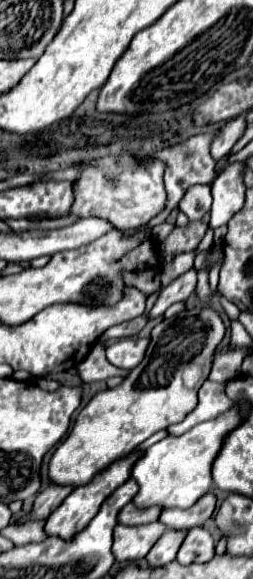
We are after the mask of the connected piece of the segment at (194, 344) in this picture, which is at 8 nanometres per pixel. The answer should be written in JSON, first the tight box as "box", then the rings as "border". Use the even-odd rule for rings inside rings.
{"box":[49,307,225,487],"border":[[[213,307],[185,309],[179,315],[175,315],[173,319],[157,323],[153,327],[151,343],[149,343],[149,347],[145,351],[145,359],[137,365],[137,369],[131,369],[121,385],[117,385],[113,389],[107,387],[107,389],[95,393],[91,397],[91,401],[81,409],[81,413],[77,415],[69,437],[57,447],[57,451],[51,457],[49,477],[55,483],[59,483],[59,485],[63,485],[63,483],[69,483],[73,487],[85,485],[85,483],[89,483],[93,479],[93,475],[97,475],[99,471],[109,467],[109,463],[125,457],[127,451],[131,453],[133,449],[137,449],[153,433],[157,433],[161,429],[167,429],[169,425],[181,421],[197,405],[197,387],[195,389],[187,389],[185,387],[183,371],[199,355],[205,355],[205,379],[207,379],[207,373],[211,369],[211,363],[213,363],[215,349],[221,343],[223,335],[225,335],[225,323],[223,323],[221,315]]]}

